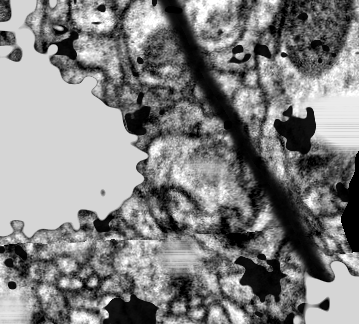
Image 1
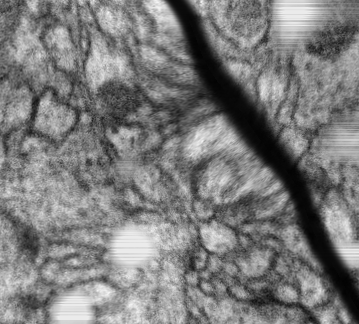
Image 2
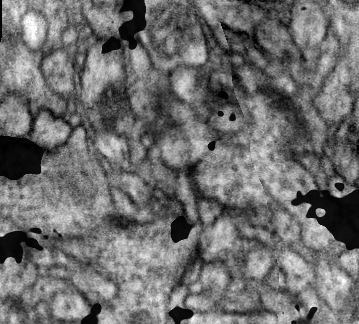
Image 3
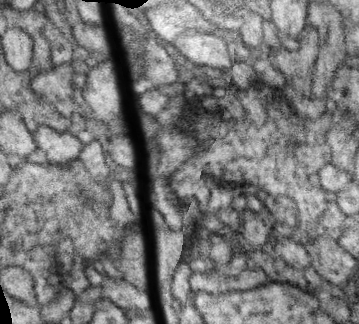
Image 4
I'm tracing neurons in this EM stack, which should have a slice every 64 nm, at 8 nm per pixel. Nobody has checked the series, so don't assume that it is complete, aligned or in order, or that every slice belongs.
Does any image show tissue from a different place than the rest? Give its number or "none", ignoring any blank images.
none

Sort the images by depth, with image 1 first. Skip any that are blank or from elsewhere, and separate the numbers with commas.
1, 2, 3, 4

